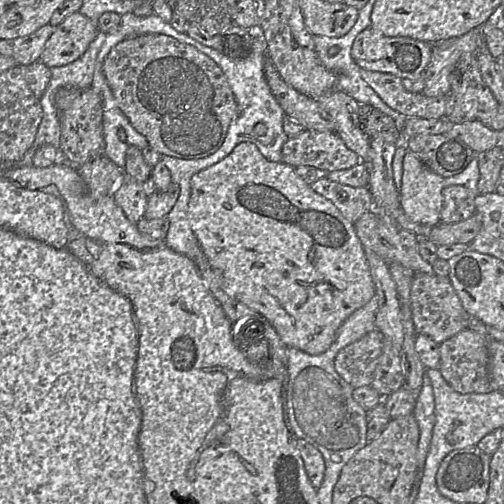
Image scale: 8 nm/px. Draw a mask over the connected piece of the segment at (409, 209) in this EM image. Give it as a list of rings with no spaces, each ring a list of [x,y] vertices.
[[[411,151],[405,154],[402,167],[401,208],[411,221],[436,226],[440,223],[444,177],[433,172]]]

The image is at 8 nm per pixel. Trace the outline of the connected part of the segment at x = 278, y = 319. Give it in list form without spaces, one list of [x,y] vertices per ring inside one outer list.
[[[241,142],[221,161],[194,174],[190,186],[187,218],[210,266],[220,271],[225,292],[264,317],[287,347],[310,355],[324,353],[344,321],[376,295],[354,223],[314,192],[292,166],[268,161],[254,144]]]

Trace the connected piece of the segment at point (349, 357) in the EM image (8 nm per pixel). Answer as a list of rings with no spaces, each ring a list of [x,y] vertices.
[[[375,329],[340,350],[334,368],[354,389],[370,385],[382,350],[383,335]]]

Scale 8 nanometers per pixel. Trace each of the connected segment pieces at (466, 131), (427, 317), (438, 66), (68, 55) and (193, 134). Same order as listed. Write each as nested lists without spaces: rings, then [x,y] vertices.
[[[479,121],[451,124],[443,135],[460,139],[476,153],[499,145],[499,132],[486,127]]]
[[[435,273],[414,274],[410,289],[410,307],[416,332],[431,337],[438,344],[467,329],[468,319],[471,317],[464,309],[449,277]]]
[[[473,28],[459,37],[432,44],[432,54],[425,72],[425,86],[421,91],[427,97],[449,94],[450,75],[464,53],[475,53],[484,44],[483,28]]]
[[[79,12],[73,13],[56,27],[39,61],[48,68],[68,65],[86,52],[98,32],[97,21]]]
[[[145,34],[118,43],[110,50],[109,54],[105,58],[101,72],[110,92],[113,94],[117,102],[118,108],[128,118],[135,130],[147,139],[148,146],[164,156],[181,159],[197,159],[213,154],[222,145],[229,126],[237,116],[237,103],[227,78],[221,68],[212,59],[198,51],[193,46],[181,43],[170,36],[162,34]]]

